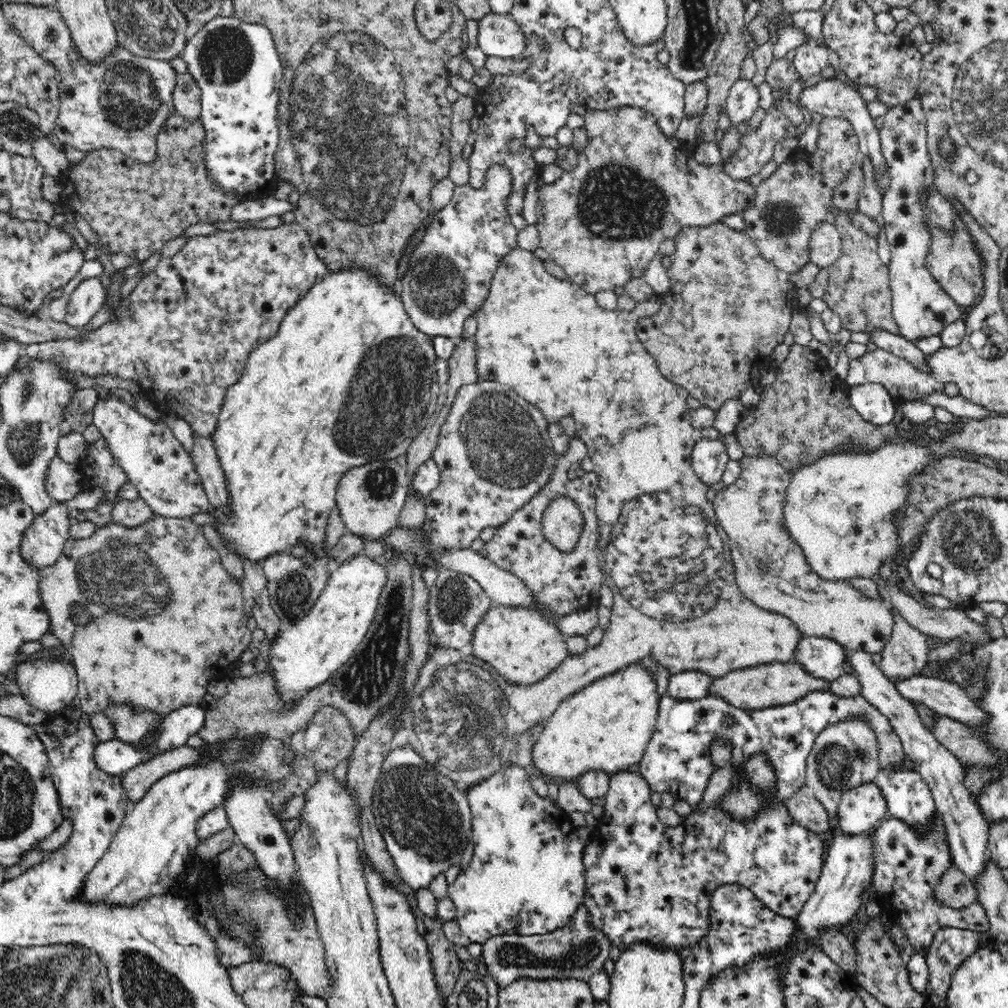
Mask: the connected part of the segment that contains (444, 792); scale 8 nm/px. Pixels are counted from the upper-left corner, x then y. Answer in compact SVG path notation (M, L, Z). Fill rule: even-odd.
M409 743L392 749L384 759L373 790L372 810L400 879L414 893L428 889L439 874L458 865L473 835L464 787L438 772Z

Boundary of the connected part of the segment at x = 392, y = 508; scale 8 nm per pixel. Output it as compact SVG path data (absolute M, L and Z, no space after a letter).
M396 459L371 461L347 471L336 490L336 507L347 526L347 532L367 540L386 536L399 525L401 510L410 494L410 484L407 467L400 466Z

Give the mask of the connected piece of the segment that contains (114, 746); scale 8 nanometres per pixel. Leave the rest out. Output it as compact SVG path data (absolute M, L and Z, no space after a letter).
M118 739L99 742L96 748L94 748L94 763L96 763L96 767L110 776L116 775L120 777L126 771L138 766L144 759L146 759L146 753L142 751L142 747L136 749L134 745L124 743L124 741Z

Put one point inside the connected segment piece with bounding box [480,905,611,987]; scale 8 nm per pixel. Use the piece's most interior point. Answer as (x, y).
(578, 951)

